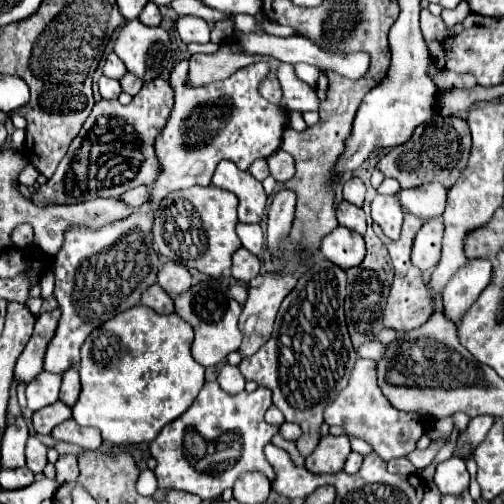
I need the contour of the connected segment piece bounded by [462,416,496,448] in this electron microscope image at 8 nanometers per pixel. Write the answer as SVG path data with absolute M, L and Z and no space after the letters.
M477 416L470 420L468 430L462 434L462 438L466 438L466 442L470 442L474 448L484 440L484 436L488 434L492 424L496 418L492 416Z

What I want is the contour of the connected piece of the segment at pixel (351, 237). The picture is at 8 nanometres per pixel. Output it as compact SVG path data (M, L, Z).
M338 226L336 230L332 230L332 234L328 234L328 238L324 238L324 242L320 244L320 252L342 270L360 266L366 256L364 238L344 226Z

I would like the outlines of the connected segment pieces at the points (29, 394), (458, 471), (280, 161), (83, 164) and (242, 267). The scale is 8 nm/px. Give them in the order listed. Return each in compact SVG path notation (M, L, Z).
M40 372L28 386L26 386L26 400L28 408L32 412L50 406L58 400L58 390L60 390L60 374L50 374L50 372Z
M450 458L436 466L434 482L442 494L462 494L464 490L468 490L470 474L462 460Z
M276 150L274 154L270 154L268 158L268 168L270 168L270 176L276 182L288 182L294 176L294 158L284 152L284 150Z
M154 78L150 82L144 82L142 90L134 96L134 100L128 106L122 106L118 100L100 100L94 104L94 110L90 112L88 120L84 122L80 134L74 138L74 142L68 148L68 154L62 158L62 162L58 164L58 170L54 172L54 176L50 178L50 182L46 186L40 186L34 194L32 194L32 202L42 206L48 204L78 204L82 202L84 194L92 194L96 198L118 198L124 192L136 188L136 186L152 186L152 182L156 182L158 172L160 172L160 162L156 158L154 152L154 142L160 136L160 132L164 130L170 112L174 106L174 94L172 94L172 86L166 78Z
M240 248L232 256L232 276L244 284L248 284L252 278L256 278L260 272L260 260L252 252Z

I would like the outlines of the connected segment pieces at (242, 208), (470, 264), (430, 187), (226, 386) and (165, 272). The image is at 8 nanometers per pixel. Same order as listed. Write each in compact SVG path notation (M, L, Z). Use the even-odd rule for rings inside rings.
M222 160L212 176L212 184L222 190L230 190L238 196L240 222L256 224L262 220L266 208L266 194L262 184L250 172L242 172L232 162Z
M484 258L468 260L444 288L444 312L450 320L458 322L462 314L476 302L480 292L488 286L492 278L492 262Z
M440 182L422 184L410 190L400 190L396 198L400 200L402 208L422 220L442 216L446 206L446 194L448 190Z
M224 364L222 370L218 372L218 384L220 384L220 388L222 388L224 392L228 392L228 394L238 394L238 392L244 390L246 380L244 380L242 372L238 370L238 366Z
M166 262L158 270L158 284L172 298L182 294L182 292L186 292L192 286L190 280L192 280L190 272L186 270L186 266L180 266L178 262Z

